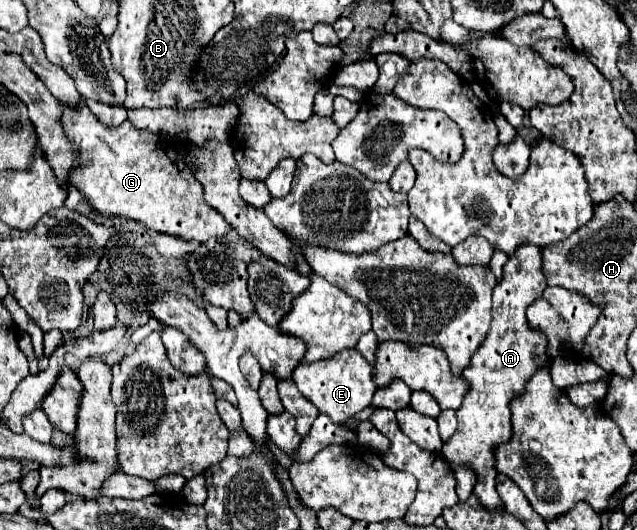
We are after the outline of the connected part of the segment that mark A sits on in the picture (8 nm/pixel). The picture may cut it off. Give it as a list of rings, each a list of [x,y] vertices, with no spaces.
[[[523,243],[519,245],[519,251],[511,255],[511,259],[515,261],[505,263],[503,277],[493,289],[493,321],[487,337],[463,371],[463,377],[471,383],[471,389],[457,413],[457,433],[441,449],[451,467],[467,463],[475,469],[477,485],[473,493],[483,501],[483,505],[487,505],[487,509],[503,509],[503,503],[495,491],[495,449],[511,439],[511,401],[523,395],[525,383],[539,367],[545,367],[549,359],[547,337],[531,329],[525,319],[527,305],[539,299],[547,287],[541,271],[541,249],[531,243]]]

